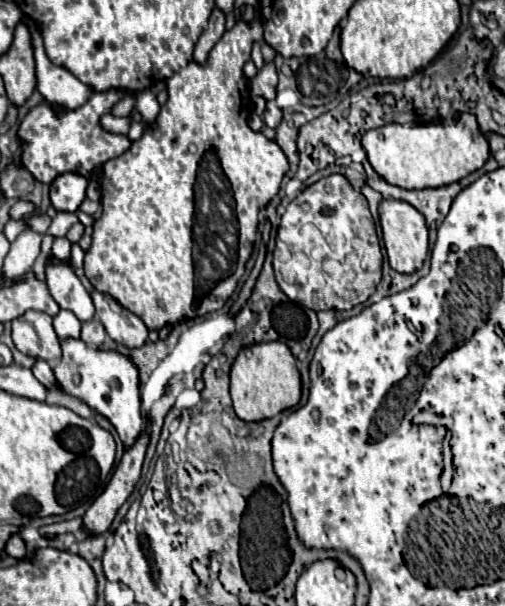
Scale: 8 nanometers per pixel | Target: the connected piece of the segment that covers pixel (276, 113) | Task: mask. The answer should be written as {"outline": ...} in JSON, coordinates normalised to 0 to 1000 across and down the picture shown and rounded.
{"outline":[[[545,165],[529,168],[529,175],[525,175],[525,188],[521,188],[525,205],[529,205],[533,211],[549,211],[552,201],[556,201],[556,195],[560,195],[560,185],[556,185],[556,178],[545,172]]]}

